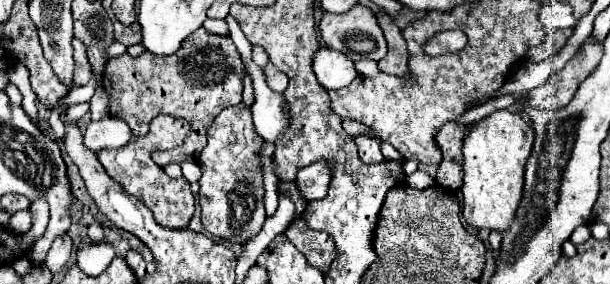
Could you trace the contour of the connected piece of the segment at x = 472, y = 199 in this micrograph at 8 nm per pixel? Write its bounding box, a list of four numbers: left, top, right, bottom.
[462,110,534,232]

